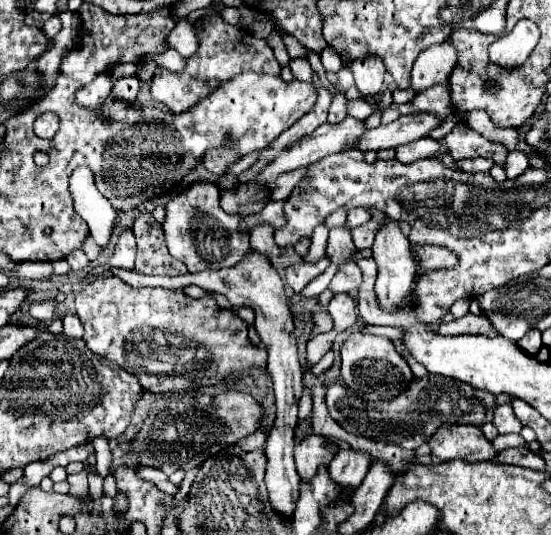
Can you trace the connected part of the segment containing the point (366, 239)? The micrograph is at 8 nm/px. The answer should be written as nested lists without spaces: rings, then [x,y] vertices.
[[[372,207],[372,215],[370,215],[370,221],[364,223],[362,227],[356,227],[352,229],[354,231],[354,243],[360,251],[372,247],[372,241],[374,241],[374,235],[378,231],[378,217],[380,217],[380,211],[376,207]]]

